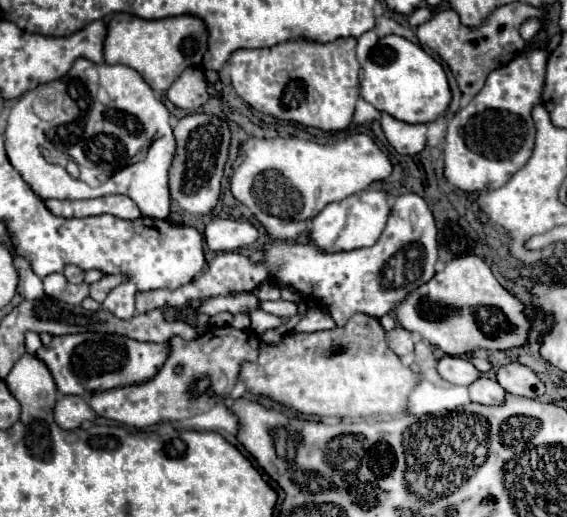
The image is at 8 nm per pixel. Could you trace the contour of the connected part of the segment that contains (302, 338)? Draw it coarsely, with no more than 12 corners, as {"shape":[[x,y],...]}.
{"shape":[[379,320],[289,332],[243,362],[301,414],[403,414],[417,374]]}

